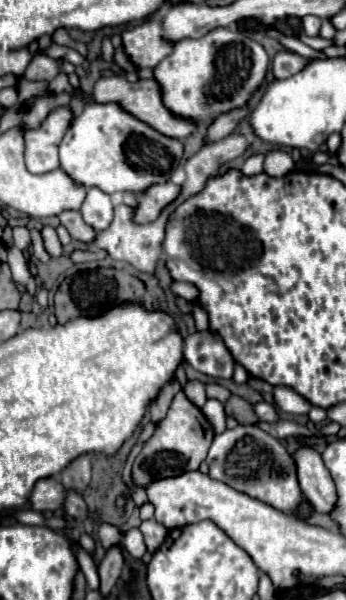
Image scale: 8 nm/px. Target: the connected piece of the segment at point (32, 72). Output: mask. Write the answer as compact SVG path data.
M36 55L28 69L24 71L24 79L30 79L30 81L38 81L38 79L46 79L46 81L52 81L58 73L66 73L67 75L75 72L75 66L65 61L60 65L56 59L48 57L48 55Z

